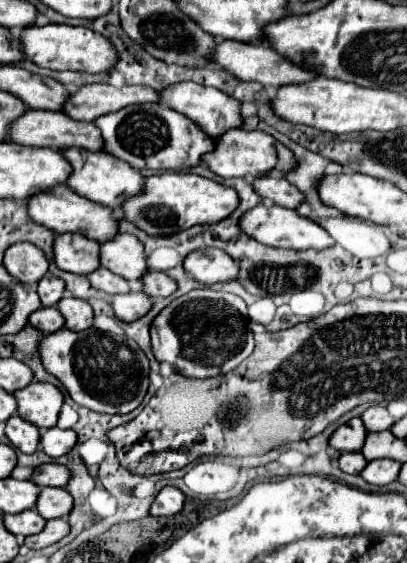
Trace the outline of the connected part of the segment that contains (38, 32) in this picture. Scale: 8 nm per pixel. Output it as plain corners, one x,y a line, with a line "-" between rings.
49,23
43,27
31,25
31,27
25,27
25,31
21,33
21,43
27,59
31,59
39,67
53,69
53,71
109,73
117,63
115,45
107,37
87,27
71,27
71,25
57,25
57,23

